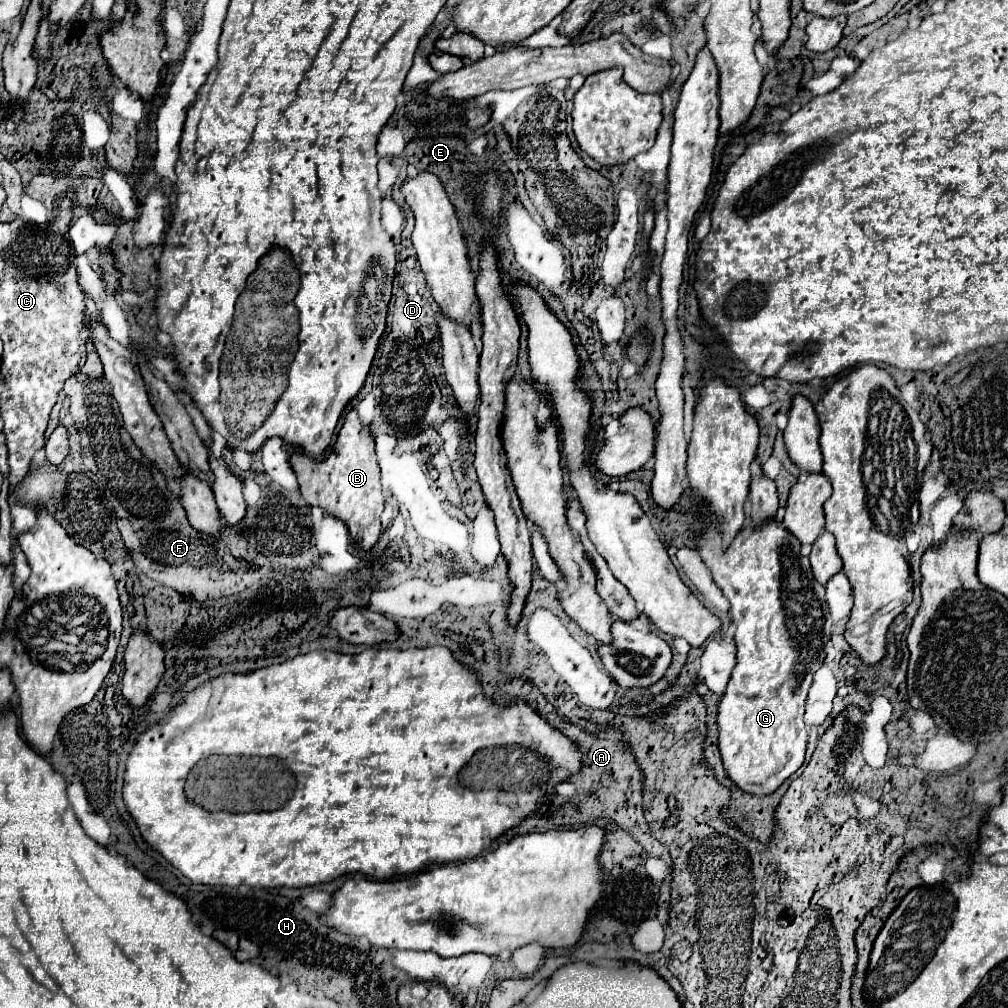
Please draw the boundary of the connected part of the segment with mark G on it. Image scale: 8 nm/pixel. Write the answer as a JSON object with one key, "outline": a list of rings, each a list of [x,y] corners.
{"outline":[[[775,519],[755,531],[745,527],[725,553],[721,551],[719,531],[707,529],[699,537],[699,555],[731,603],[731,619],[737,625],[737,667],[717,717],[723,767],[741,791],[769,795],[805,761],[809,739],[803,721],[807,689],[813,683],[811,673],[817,673],[823,665],[825,645],[831,639],[825,587],[813,579],[811,565],[801,555],[797,539]]]}

